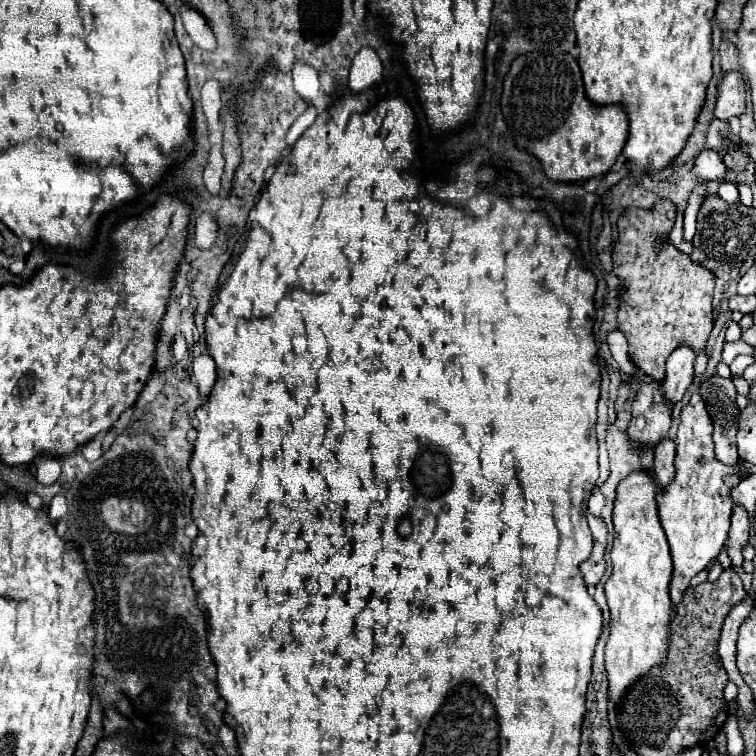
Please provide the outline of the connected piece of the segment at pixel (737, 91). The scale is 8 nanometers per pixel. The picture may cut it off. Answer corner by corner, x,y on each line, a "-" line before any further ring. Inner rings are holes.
727,72
719,86
719,96
715,104
715,118
729,122
733,116
741,116
745,112
745,84
739,72

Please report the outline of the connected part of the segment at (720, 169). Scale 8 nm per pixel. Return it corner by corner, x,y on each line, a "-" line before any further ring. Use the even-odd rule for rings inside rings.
701,150
693,162
691,172
703,182
723,182
727,176
727,168
715,150

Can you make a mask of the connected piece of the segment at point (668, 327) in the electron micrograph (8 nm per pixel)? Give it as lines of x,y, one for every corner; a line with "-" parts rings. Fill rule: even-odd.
661,200
655,204
653,210
639,210
639,208
627,208
617,222
619,238
613,244
613,274
621,278
625,290
621,292
621,306
617,312
617,322
619,330
625,334
629,342
629,358
631,362
645,372
647,376
655,380
665,378
665,362
673,350
679,346
691,346
695,354
703,352
707,338
713,330
713,288
715,288
715,274
707,270
701,264
691,262
691,258
683,252
679,252
671,242
669,242
669,232
673,230
675,224
675,204
669,200
-
663,238
663,244
657,248
653,242

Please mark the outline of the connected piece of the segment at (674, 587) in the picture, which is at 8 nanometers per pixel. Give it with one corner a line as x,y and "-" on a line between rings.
693,394
689,404
681,410
681,422
679,422
679,430
677,430
677,456
675,456
675,480
663,488
663,494
657,496
657,504
659,504
659,520
661,526
667,534
667,542
671,548
671,556
673,556
673,580
671,580
671,604
673,608
677,608
681,604
681,598
685,594
685,590
689,588
691,578
705,570
713,558
719,556
719,552
725,546
725,538
729,534
729,522
731,522
731,510
733,510
733,498
731,498
731,490
733,486
737,486
741,482
741,474
739,468
735,466
725,466
715,458
713,452
713,422
709,418
709,412
705,410
705,402
699,394

